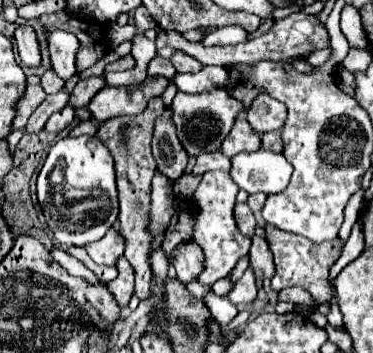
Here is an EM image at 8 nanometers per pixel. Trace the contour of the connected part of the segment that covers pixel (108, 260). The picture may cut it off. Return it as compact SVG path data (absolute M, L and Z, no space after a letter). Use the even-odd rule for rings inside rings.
M109 229L107 235L99 241L93 241L93 243L87 243L85 245L89 257L99 263L99 265L115 265L117 257L123 255L123 237L119 233L115 233L115 229Z

